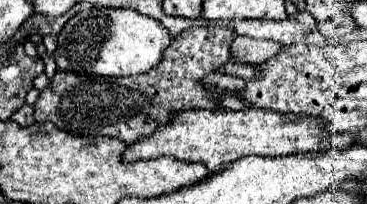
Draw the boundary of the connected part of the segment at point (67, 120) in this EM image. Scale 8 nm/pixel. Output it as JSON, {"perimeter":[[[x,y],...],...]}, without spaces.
{"perimeter":[[[221,26],[185,30],[173,38],[173,42],[169,44],[169,50],[165,50],[161,62],[153,66],[153,70],[137,76],[105,78],[105,76],[79,76],[73,72],[57,72],[35,102],[35,120],[39,124],[49,120],[59,130],[65,130],[75,136],[107,136],[107,138],[119,138],[121,142],[127,142],[127,144],[137,142],[139,138],[153,134],[179,108],[217,108],[217,100],[221,96],[209,96],[205,86],[199,80],[205,74],[215,72],[219,66],[225,66],[229,62],[231,58],[229,44],[233,36],[235,36],[233,32]]]}

